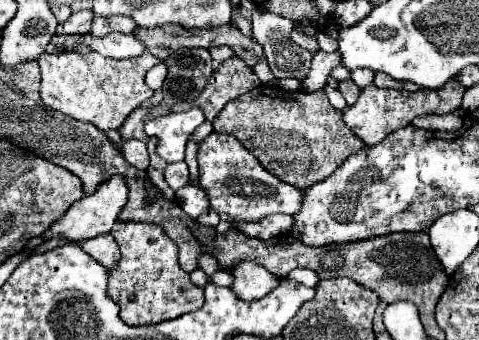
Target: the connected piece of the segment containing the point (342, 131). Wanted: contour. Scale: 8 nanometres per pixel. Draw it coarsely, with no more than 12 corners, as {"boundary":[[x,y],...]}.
{"boundary":[[260,85],[220,111],[282,181],[308,189],[364,143],[326,91]]}

